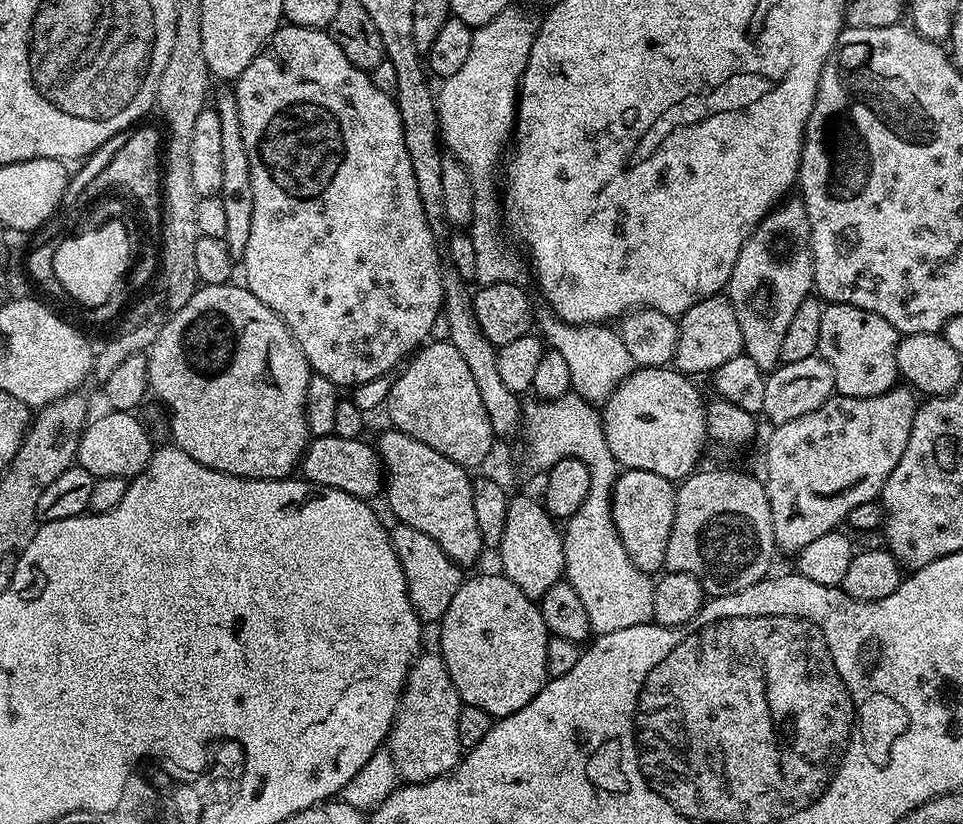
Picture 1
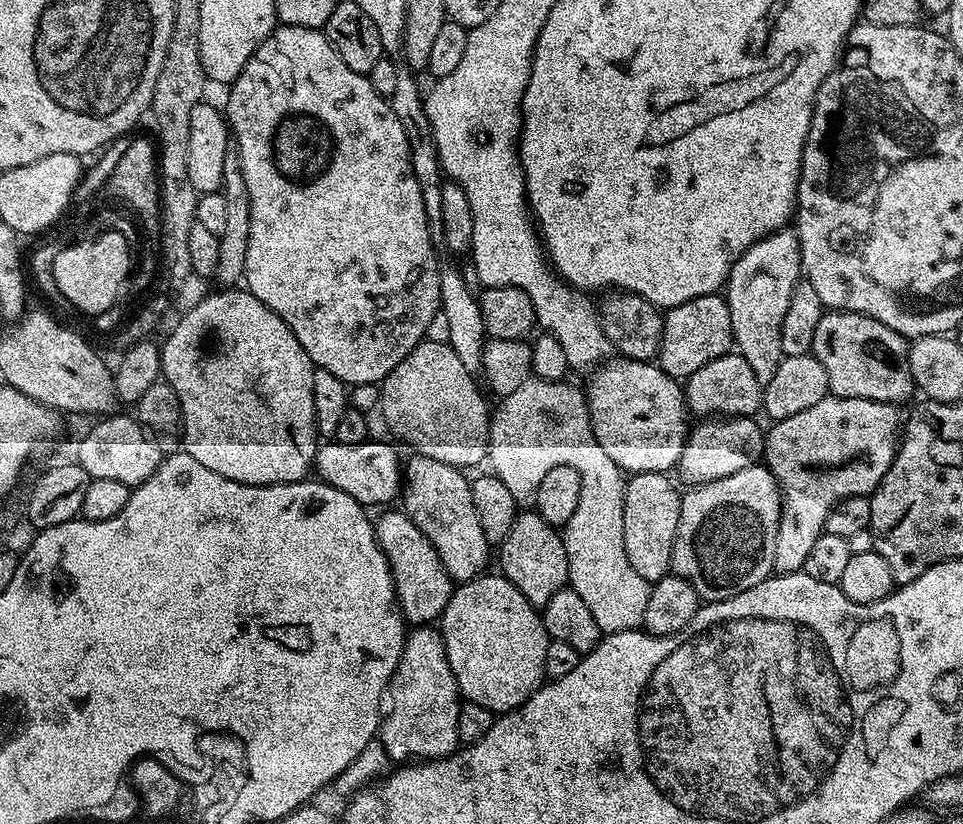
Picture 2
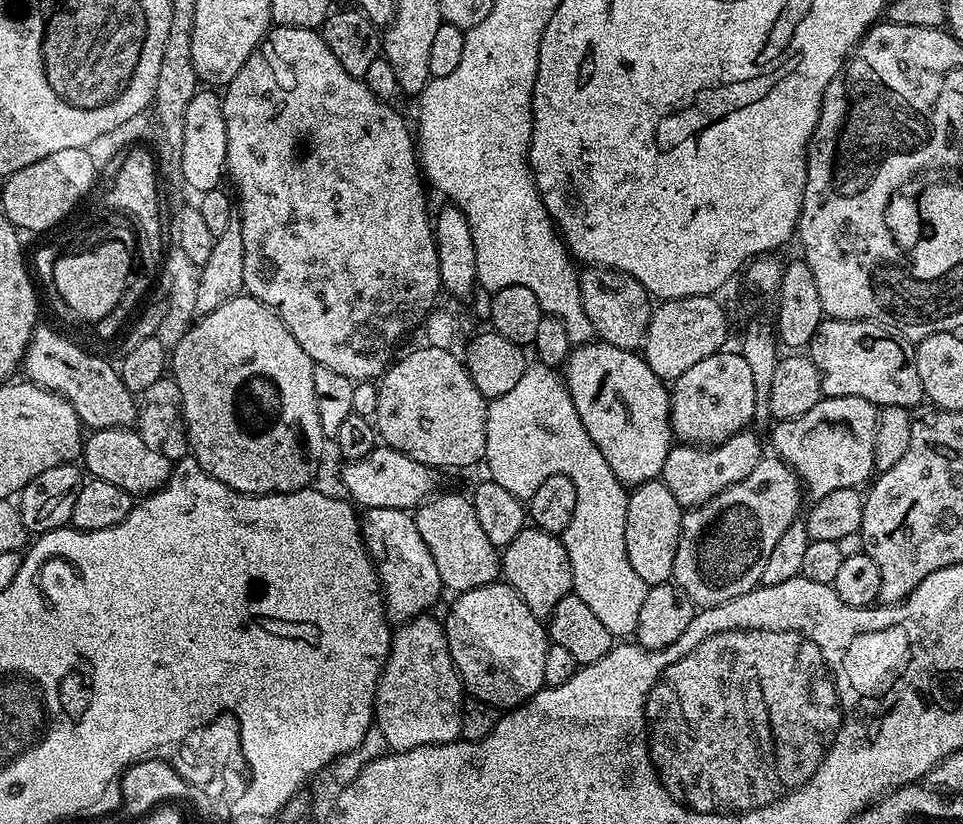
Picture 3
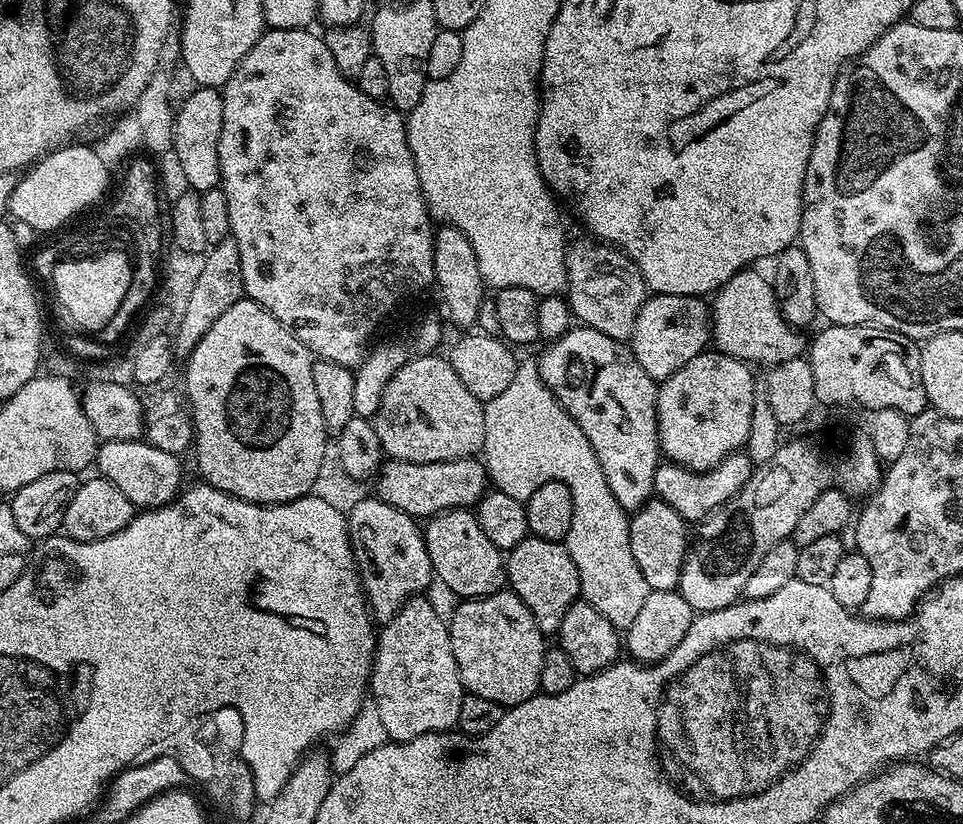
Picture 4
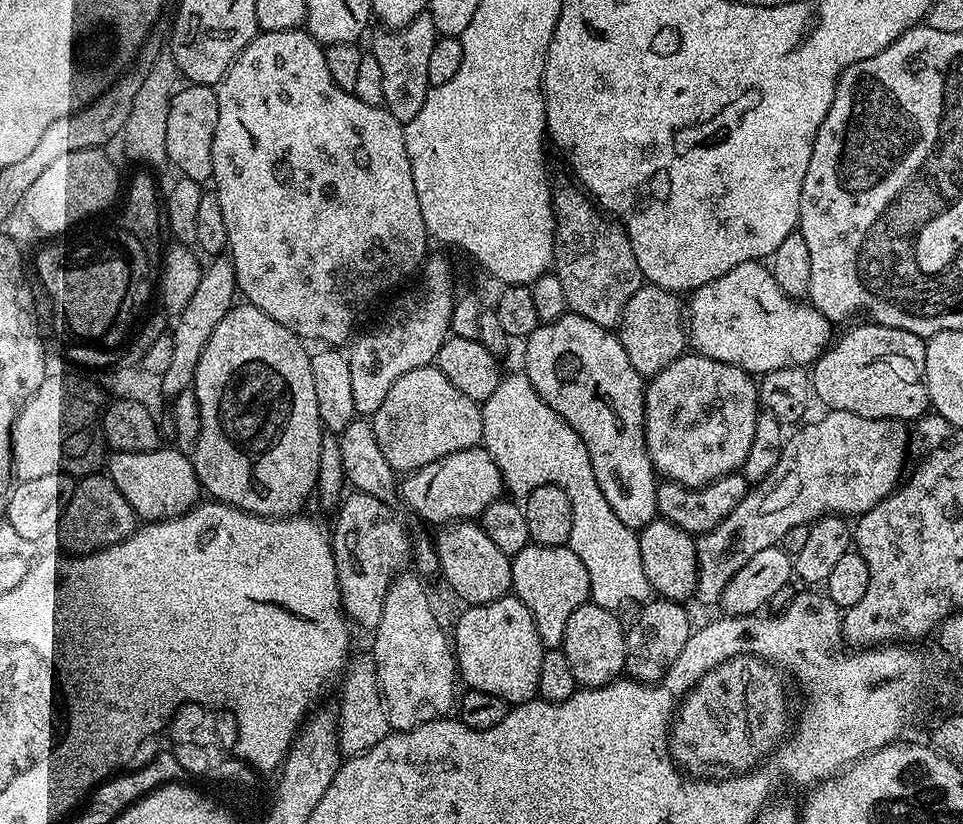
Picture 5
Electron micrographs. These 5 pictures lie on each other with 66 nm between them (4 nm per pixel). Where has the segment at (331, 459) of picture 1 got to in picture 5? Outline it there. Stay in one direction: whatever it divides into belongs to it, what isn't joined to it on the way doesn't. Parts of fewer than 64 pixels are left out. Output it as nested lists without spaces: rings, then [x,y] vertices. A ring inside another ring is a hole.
[[[477,446],[446,454],[446,458],[438,458],[417,472],[405,475],[399,481],[398,492],[422,519],[443,526],[458,520],[475,521],[486,506],[505,495],[506,487],[494,458],[483,446]]]

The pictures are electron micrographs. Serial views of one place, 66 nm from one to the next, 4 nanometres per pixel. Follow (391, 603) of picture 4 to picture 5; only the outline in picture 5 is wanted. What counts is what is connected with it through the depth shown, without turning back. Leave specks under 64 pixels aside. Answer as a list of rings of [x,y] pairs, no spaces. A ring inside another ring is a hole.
[[[352,490],[343,497],[334,516],[334,551],[336,571],[340,573],[342,600],[351,623],[361,624],[368,630],[374,630],[378,622],[382,622],[386,592],[398,571],[396,563],[407,556],[409,559],[414,548],[410,536],[408,540],[407,530],[400,525],[399,518],[392,511],[389,505],[383,504],[378,498]]]

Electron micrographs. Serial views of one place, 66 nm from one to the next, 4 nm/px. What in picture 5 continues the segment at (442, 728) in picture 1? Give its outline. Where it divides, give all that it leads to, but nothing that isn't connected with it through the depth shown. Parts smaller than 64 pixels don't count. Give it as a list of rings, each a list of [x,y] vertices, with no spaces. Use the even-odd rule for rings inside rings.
[[[397,571],[386,592],[382,622],[374,629],[370,657],[376,664],[381,694],[384,696],[389,726],[409,732],[426,722],[447,717],[458,700],[456,653],[450,636],[440,629],[432,600],[415,571]]]

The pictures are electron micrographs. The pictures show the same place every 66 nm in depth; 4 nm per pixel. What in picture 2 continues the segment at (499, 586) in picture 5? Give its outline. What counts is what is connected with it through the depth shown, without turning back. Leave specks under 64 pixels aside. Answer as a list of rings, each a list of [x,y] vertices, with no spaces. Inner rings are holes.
[[[409,455],[402,464],[402,510],[430,538],[430,546],[438,550],[442,566],[453,581],[475,580],[485,575],[490,545],[478,522],[478,510],[474,510],[472,486],[461,469],[446,462],[434,462],[434,458]]]

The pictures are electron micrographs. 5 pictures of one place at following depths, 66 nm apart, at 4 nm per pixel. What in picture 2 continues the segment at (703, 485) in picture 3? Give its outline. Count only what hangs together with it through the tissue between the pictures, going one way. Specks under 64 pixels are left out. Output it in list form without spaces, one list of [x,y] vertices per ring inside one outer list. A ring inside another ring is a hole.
[[[734,416],[697,423],[700,425],[691,429],[678,465],[678,473],[685,480],[685,485],[695,486],[718,478],[730,478],[730,474],[738,474],[738,470],[746,470],[746,466],[761,463],[766,432],[756,422],[751,416]]]

